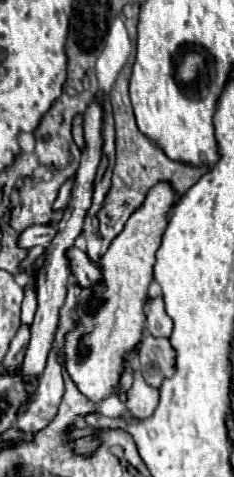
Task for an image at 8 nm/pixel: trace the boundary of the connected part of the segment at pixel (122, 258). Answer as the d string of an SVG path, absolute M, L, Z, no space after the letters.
M166 181L156 183L148 191L142 207L130 215L124 229L120 231L120 235L110 243L108 251L98 259L96 265L102 273L102 279L98 283L94 283L94 287L84 287L78 295L76 327L72 331L68 331L64 337L64 367L66 367L68 375L72 377L72 381L76 383L78 391L84 397L88 397L92 403L100 403L100 401L108 399L110 395L118 393L120 377L126 371L126 357L142 341L144 323L146 323L144 307L148 301L148 287L154 279L154 275L152 275L154 253L160 247L162 231L166 229L168 215L170 215L172 207L176 205L176 201L178 201L178 197L176 197L174 187L170 187L170 183L166 183Z

